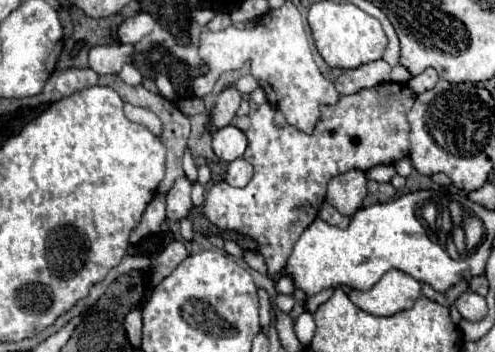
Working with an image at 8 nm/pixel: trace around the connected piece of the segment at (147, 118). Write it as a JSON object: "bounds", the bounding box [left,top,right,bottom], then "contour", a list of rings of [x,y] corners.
{"bounds":[124,103,162,137],"contour":[[[126,103],[126,105],[124,105],[124,113],[126,113],[126,117],[128,117],[130,121],[148,127],[156,137],[162,135],[162,123],[160,123],[160,119],[158,119],[152,111],[142,109],[142,107],[134,107],[134,105]]]}

